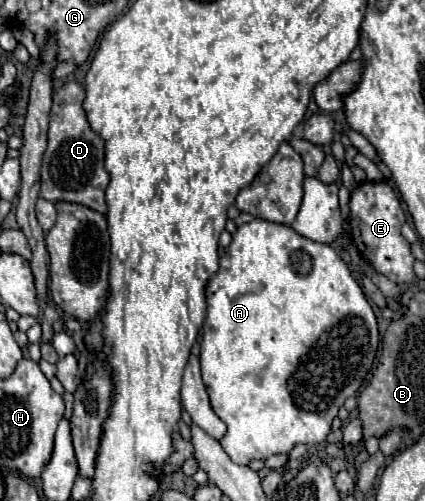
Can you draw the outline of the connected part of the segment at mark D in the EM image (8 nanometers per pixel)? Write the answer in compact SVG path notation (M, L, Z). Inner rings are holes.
M69 82L53 94L53 108L49 120L49 144L41 168L41 196L49 202L77 202L101 214L107 212L105 190L109 174L103 166L103 140L95 134L83 112L83 86Z

